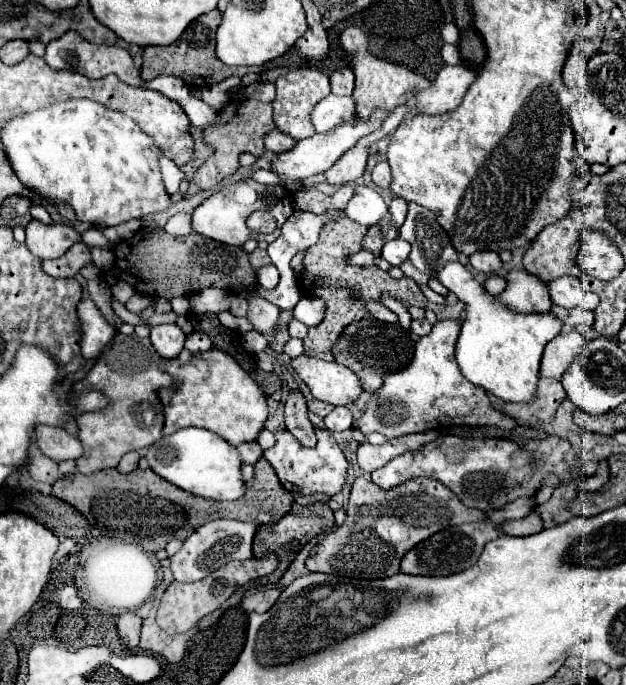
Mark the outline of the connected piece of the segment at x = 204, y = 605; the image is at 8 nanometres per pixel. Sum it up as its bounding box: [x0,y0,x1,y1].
[156,556,278,634]

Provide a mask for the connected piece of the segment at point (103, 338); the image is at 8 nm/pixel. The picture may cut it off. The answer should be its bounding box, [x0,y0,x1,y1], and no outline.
[78,298,116,360]

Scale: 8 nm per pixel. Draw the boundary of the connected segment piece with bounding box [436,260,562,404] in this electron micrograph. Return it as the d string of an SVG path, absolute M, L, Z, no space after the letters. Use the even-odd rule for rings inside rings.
M458 260L446 262L438 270L436 278L466 304L466 320L462 322L456 342L456 362L462 376L504 402L534 402L544 346L560 332L562 322L552 314L532 316L500 308L496 304L496 296L482 290L482 286Z

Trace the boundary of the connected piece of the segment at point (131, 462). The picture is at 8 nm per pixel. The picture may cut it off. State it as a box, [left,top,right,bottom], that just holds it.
[116,452,140,472]

